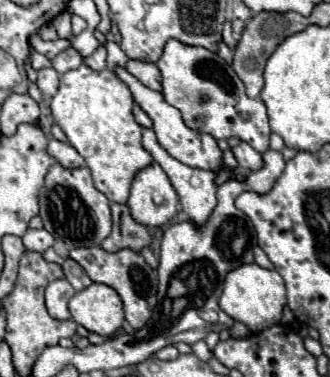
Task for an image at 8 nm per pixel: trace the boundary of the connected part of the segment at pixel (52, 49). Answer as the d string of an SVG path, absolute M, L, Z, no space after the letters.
M32 35L30 37L30 43L34 45L34 49L38 51L38 53L42 53L42 55L46 55L48 59L54 59L60 51L64 51L64 49L68 49L68 45L70 45L70 41L68 39L56 39L56 41L42 41L38 35Z

